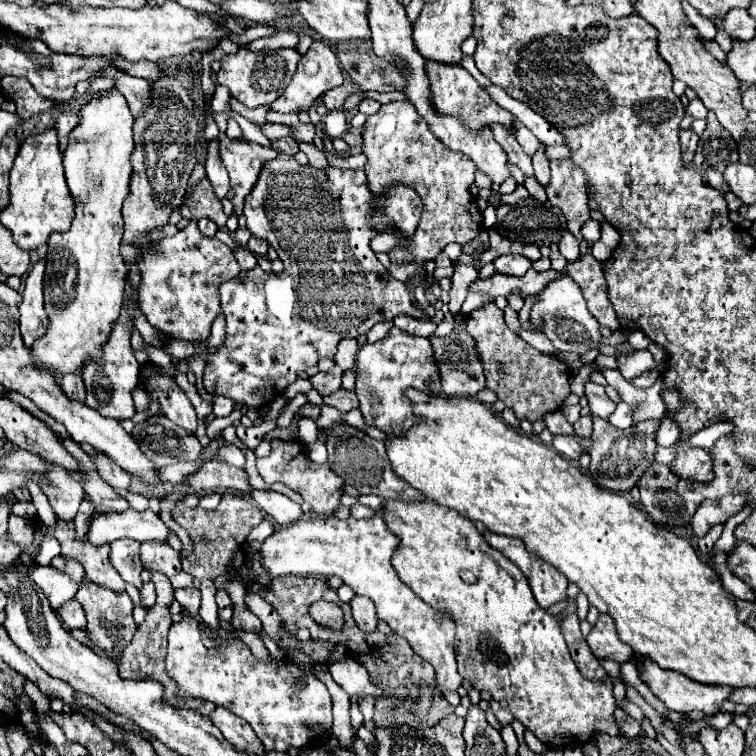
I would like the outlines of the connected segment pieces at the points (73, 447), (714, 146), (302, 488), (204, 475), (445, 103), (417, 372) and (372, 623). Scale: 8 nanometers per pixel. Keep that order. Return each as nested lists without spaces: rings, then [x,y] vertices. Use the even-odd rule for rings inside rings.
[[[66,439],[64,445],[66,445],[66,449],[68,449],[72,455],[76,455],[76,459],[84,465],[82,473],[88,475],[88,477],[86,477],[86,483],[84,483],[84,491],[86,491],[86,495],[90,497],[90,501],[92,501],[96,511],[126,511],[126,509],[128,509],[128,501],[126,501],[122,495],[118,495],[118,493],[116,493],[116,491],[114,491],[114,489],[98,475],[98,471],[92,467],[90,459],[86,457],[86,453],[78,447],[78,443],[72,441],[72,439]]]
[[[708,111],[706,121],[708,121],[706,131],[700,135],[698,149],[694,155],[694,167],[696,169],[716,169],[724,173],[726,165],[738,159],[736,141],[724,127],[720,127],[712,111]]]
[[[272,441],[272,453],[264,459],[258,459],[258,471],[266,483],[284,483],[286,487],[294,489],[296,493],[302,495],[304,503],[312,507],[314,513],[318,515],[332,515],[334,509],[340,505],[340,495],[342,495],[342,485],[344,481],[332,473],[328,465],[316,465],[308,459],[304,445],[300,447],[294,441]]]
[[[210,459],[204,463],[196,473],[188,475],[190,491],[208,495],[208,493],[224,493],[228,489],[240,491],[240,493],[250,493],[250,483],[248,475],[244,469],[236,469],[234,465],[228,465],[220,459]]]
[[[426,61],[426,73],[430,77],[432,103],[436,105],[436,111],[460,117],[462,121],[466,121],[466,125],[472,131],[488,127],[490,123],[502,123],[508,129],[512,129],[514,117],[506,109],[500,109],[500,105],[496,105],[490,99],[490,95],[476,83],[476,79],[462,65],[456,65],[456,63],[446,65],[446,63],[438,63],[438,61]]]
[[[392,327],[388,335],[376,343],[366,343],[356,357],[356,395],[360,399],[360,411],[368,425],[378,427],[384,433],[400,435],[416,423],[412,413],[412,403],[406,397],[408,387],[422,391],[440,389],[436,363],[432,361],[430,341],[424,337],[408,335],[398,327]]]
[[[354,597],[350,601],[350,607],[352,607],[352,617],[362,631],[374,631],[376,629],[378,617],[376,617],[376,609],[368,597]]]

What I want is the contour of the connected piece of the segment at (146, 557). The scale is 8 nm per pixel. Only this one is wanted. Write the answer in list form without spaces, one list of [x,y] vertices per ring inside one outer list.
[[[146,541],[146,543],[142,543],[140,559],[142,559],[142,563],[148,563],[150,571],[164,573],[166,577],[172,577],[182,569],[180,553],[174,551],[166,541]]]

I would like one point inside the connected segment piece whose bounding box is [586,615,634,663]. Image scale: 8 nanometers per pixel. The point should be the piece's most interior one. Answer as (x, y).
(603, 641)

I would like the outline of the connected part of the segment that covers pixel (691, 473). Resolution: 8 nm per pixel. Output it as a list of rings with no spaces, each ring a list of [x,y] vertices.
[[[686,443],[678,445],[678,455],[672,461],[674,473],[690,481],[712,481],[712,457],[706,449],[690,447]]]

